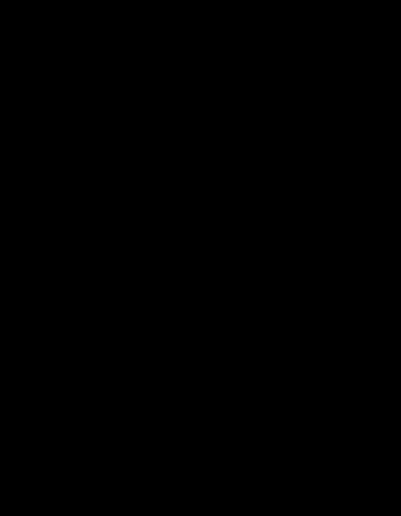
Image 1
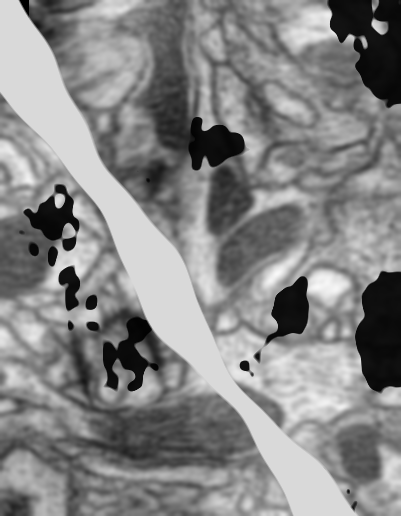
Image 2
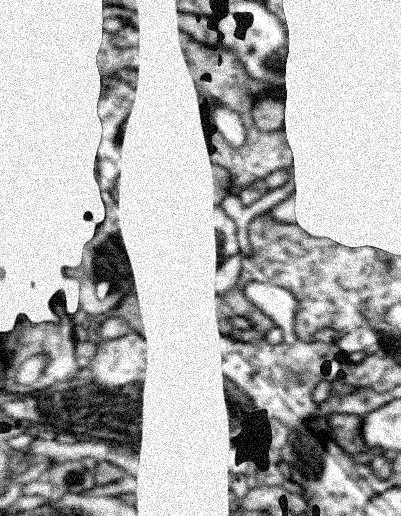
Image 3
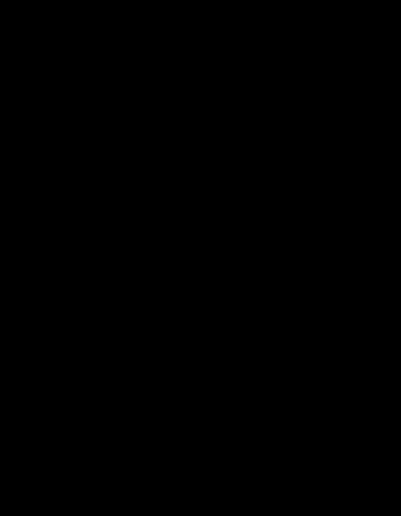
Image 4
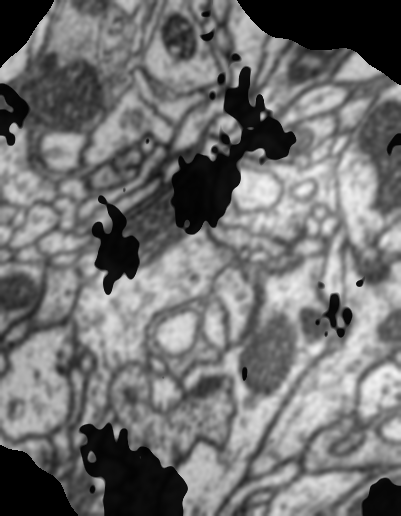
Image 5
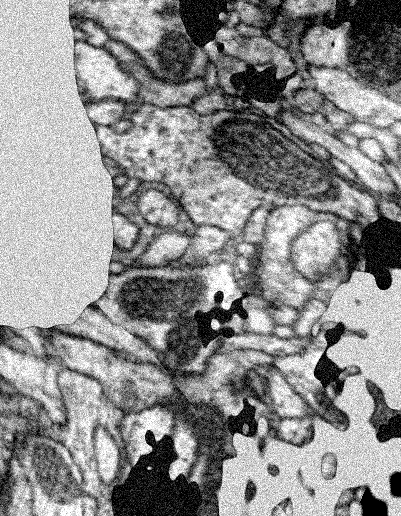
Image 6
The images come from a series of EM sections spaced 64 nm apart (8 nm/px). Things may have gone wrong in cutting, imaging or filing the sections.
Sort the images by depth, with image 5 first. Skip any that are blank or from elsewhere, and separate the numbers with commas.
5, 6, 2, 3

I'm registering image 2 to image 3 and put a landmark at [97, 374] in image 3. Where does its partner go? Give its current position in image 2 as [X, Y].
[192, 389]

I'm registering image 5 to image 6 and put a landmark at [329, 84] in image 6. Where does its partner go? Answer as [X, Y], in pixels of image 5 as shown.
[97, 155]

